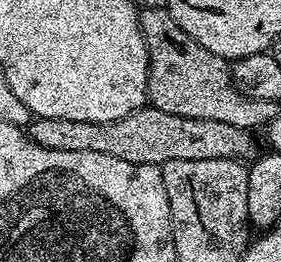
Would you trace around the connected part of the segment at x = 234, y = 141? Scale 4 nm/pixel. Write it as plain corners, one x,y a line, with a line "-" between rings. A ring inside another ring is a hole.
151,105
139,107
118,121
66,121
62,117
36,117
28,124
26,134
42,149
66,149
86,153
106,153
121,161
155,163
170,161
206,161
207,159
257,158
256,135
227,118
222,121
198,121
194,117
174,117

